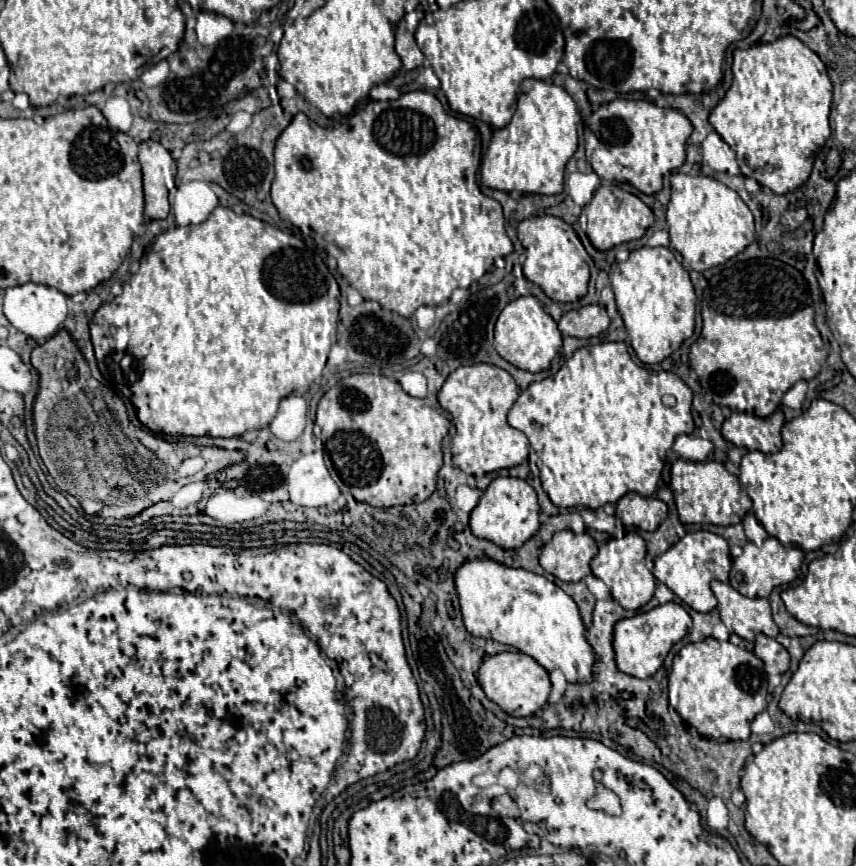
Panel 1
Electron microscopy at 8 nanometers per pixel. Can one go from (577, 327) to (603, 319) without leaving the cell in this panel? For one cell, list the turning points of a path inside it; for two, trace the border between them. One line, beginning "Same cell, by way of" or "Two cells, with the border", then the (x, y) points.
Same cell, by way of (590, 327)

